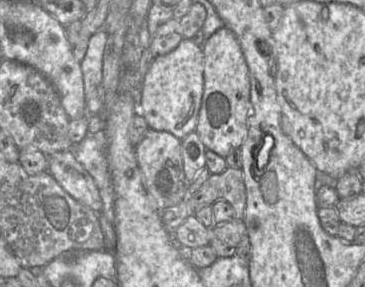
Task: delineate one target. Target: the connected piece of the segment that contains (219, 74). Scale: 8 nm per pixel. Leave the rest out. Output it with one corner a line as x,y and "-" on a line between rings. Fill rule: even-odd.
226,26
219,28
207,39
203,54
204,91
195,131
206,149
225,158
233,149
241,147
248,133
248,118
251,113
248,66
236,35

